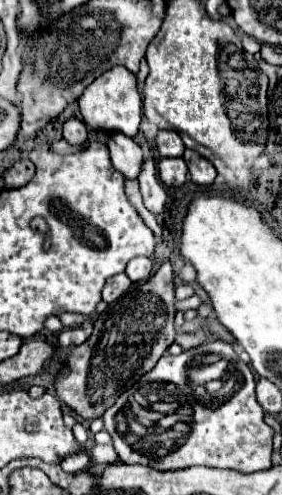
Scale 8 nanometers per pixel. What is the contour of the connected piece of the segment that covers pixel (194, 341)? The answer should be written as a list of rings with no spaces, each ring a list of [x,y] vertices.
[[[195,332],[195,334],[179,334],[179,336],[175,338],[175,342],[177,342],[183,350],[189,350],[189,348],[195,348],[195,346],[203,344],[205,338],[201,336],[201,332]]]

